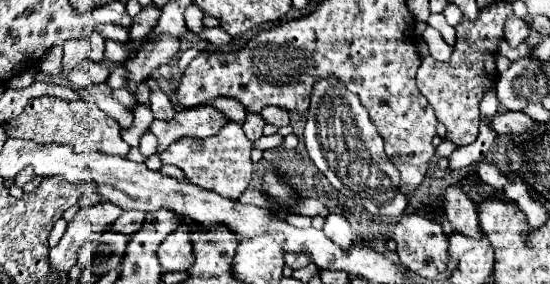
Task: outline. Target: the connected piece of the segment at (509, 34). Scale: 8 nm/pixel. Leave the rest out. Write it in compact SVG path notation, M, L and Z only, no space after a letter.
M511 16L505 24L503 24L503 40L509 42L513 48L519 46L521 42L525 42L529 38L529 26L525 24L525 20Z

